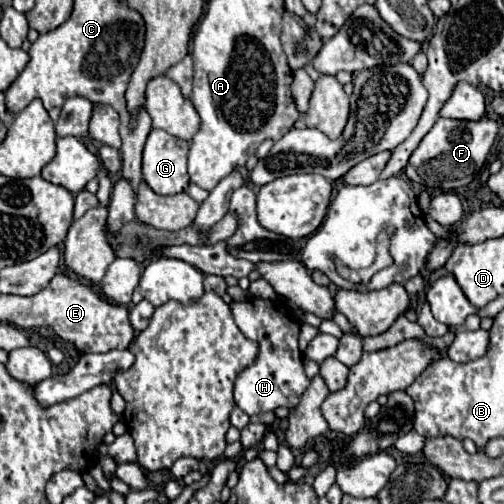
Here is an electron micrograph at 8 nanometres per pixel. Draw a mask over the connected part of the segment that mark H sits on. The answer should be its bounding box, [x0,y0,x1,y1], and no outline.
[230,298,310,416]

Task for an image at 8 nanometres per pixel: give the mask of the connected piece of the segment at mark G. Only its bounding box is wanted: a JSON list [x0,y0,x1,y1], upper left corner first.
[142,130,190,194]

